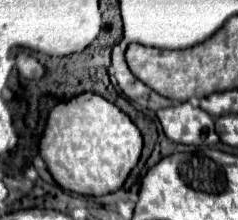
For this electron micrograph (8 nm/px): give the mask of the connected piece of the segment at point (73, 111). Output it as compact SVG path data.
M81 93L51 109L39 153L53 179L79 195L107 195L123 187L125 179L139 163L143 137L137 125L111 101L97 93Z

